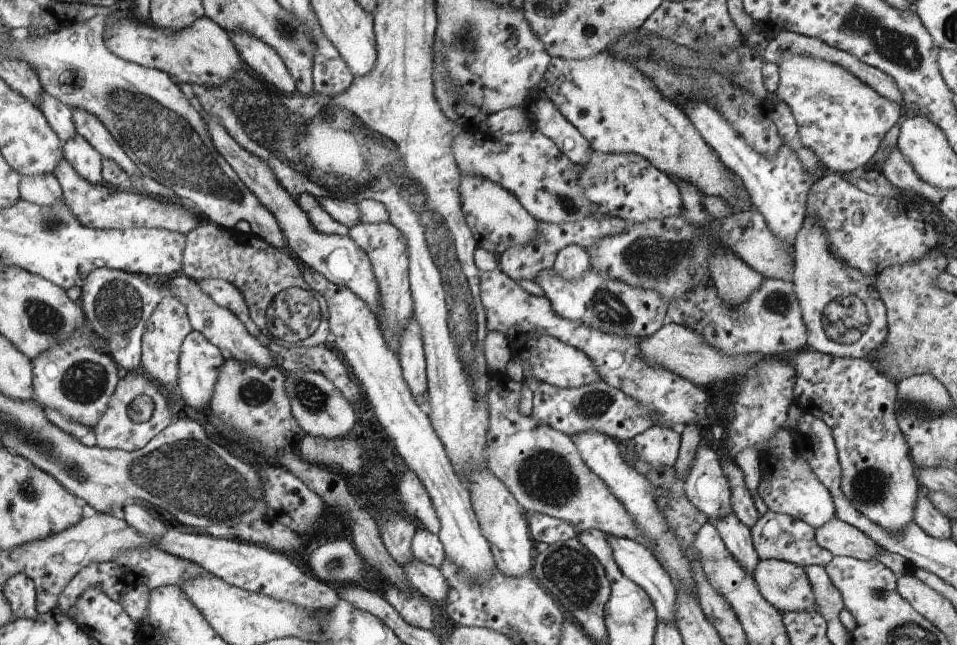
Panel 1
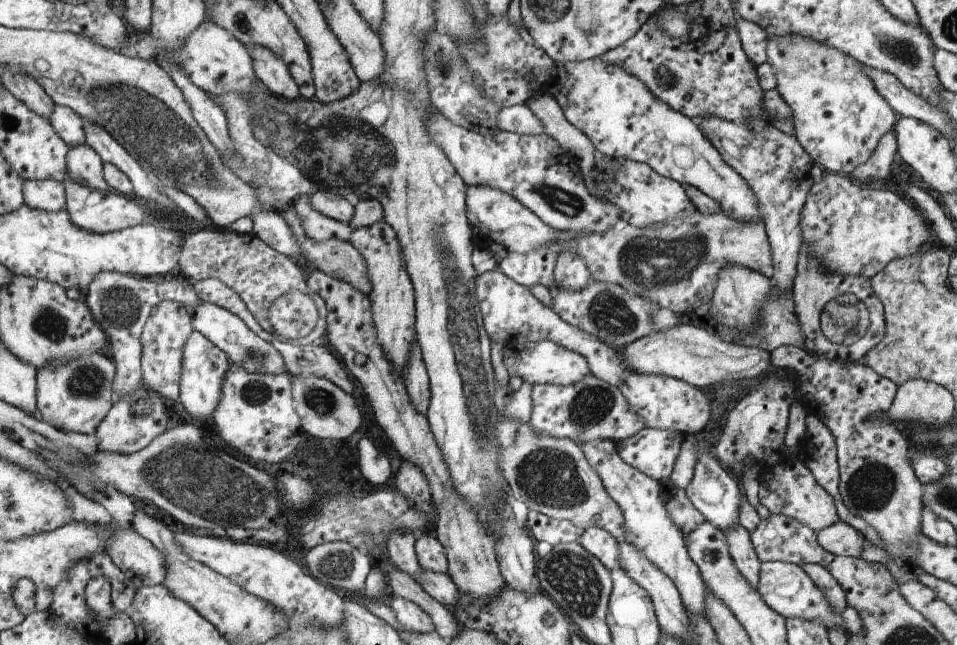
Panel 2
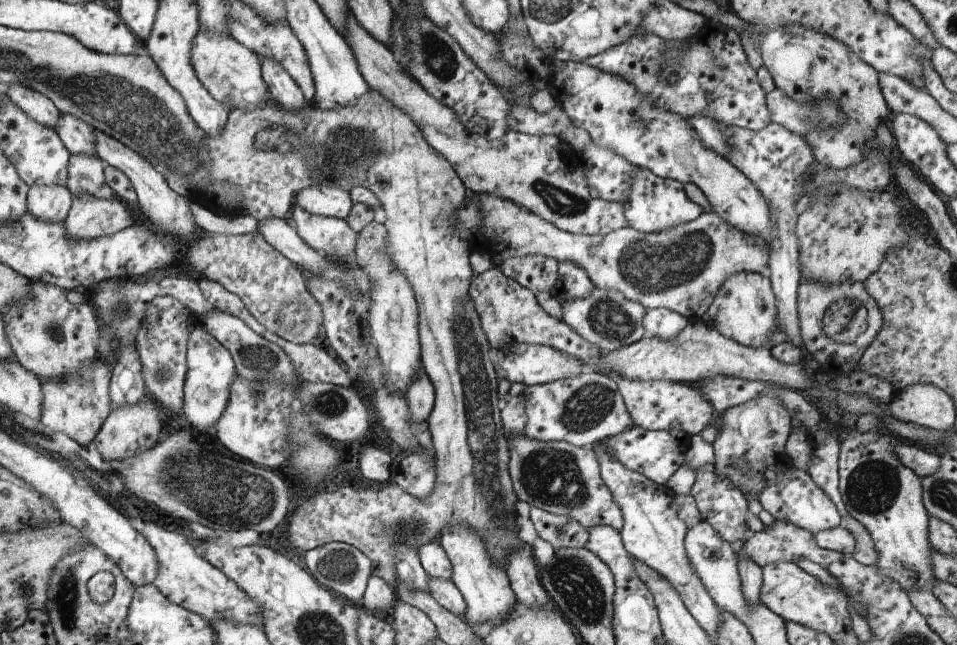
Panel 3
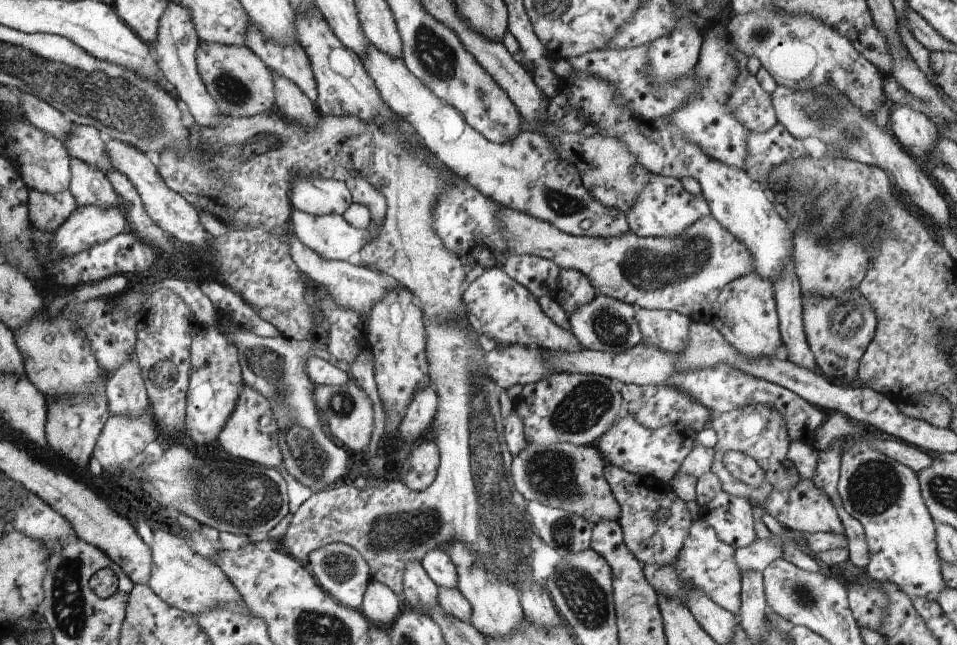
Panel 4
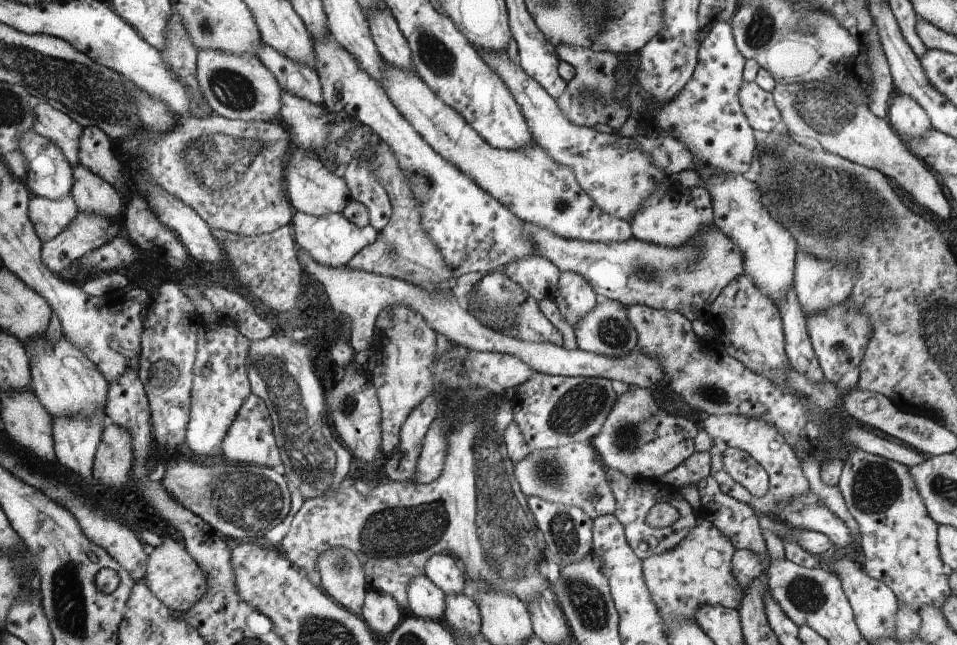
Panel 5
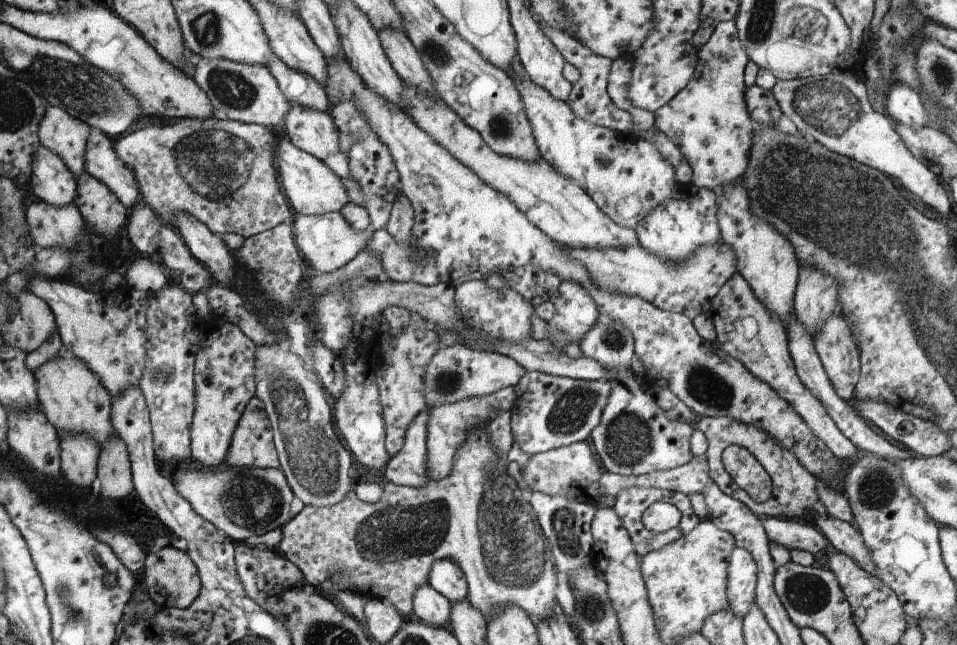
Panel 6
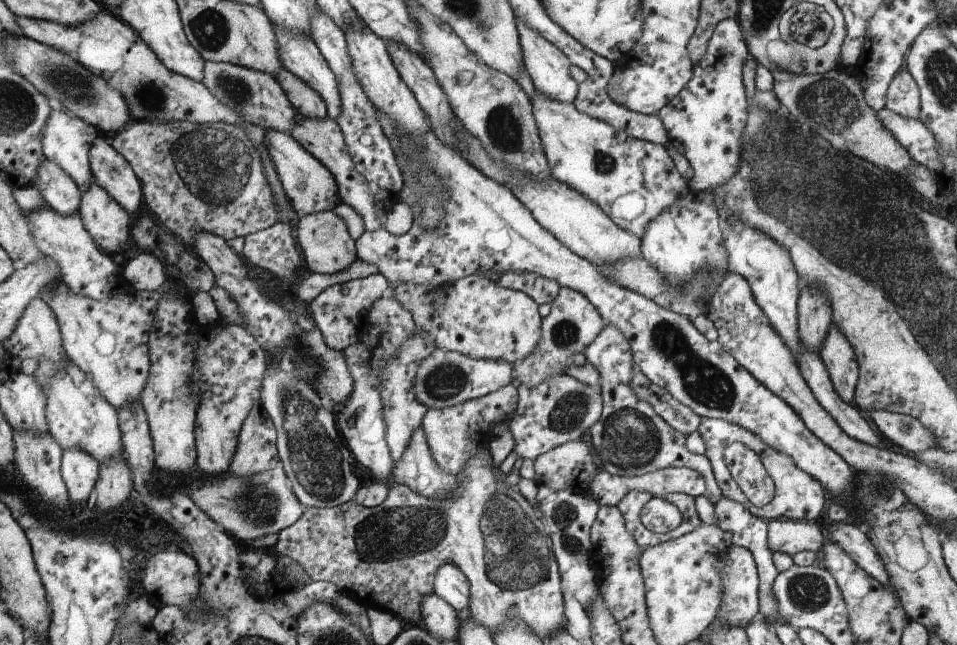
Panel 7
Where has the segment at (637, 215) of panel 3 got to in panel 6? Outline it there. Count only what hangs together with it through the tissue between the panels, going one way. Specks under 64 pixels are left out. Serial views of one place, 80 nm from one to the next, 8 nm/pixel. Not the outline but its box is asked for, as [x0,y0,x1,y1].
[635,184,721,263]

